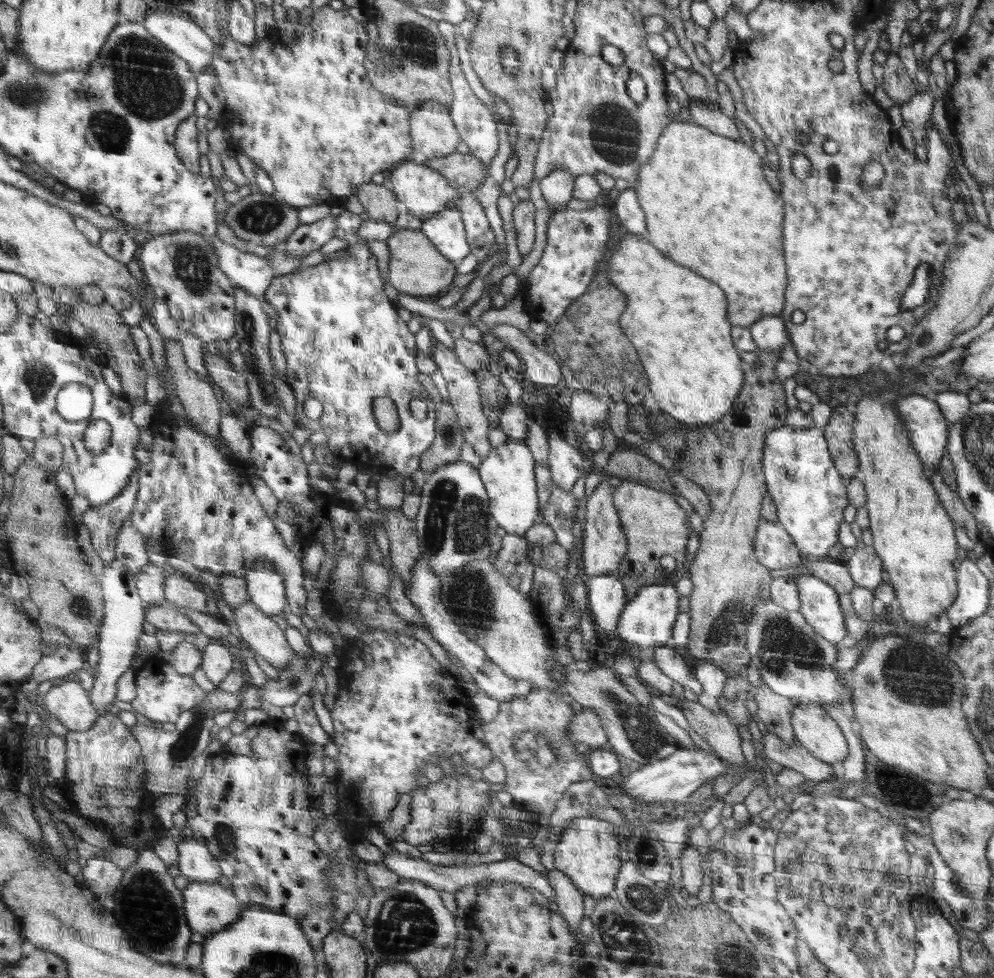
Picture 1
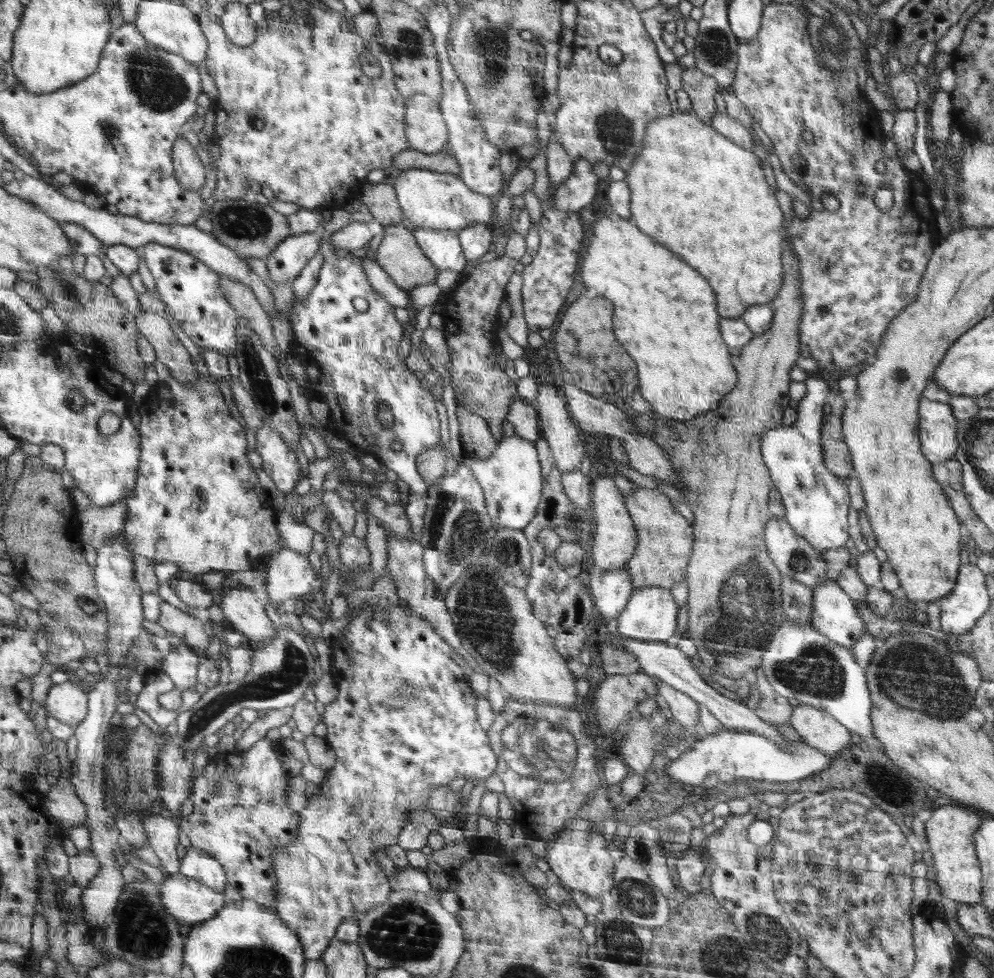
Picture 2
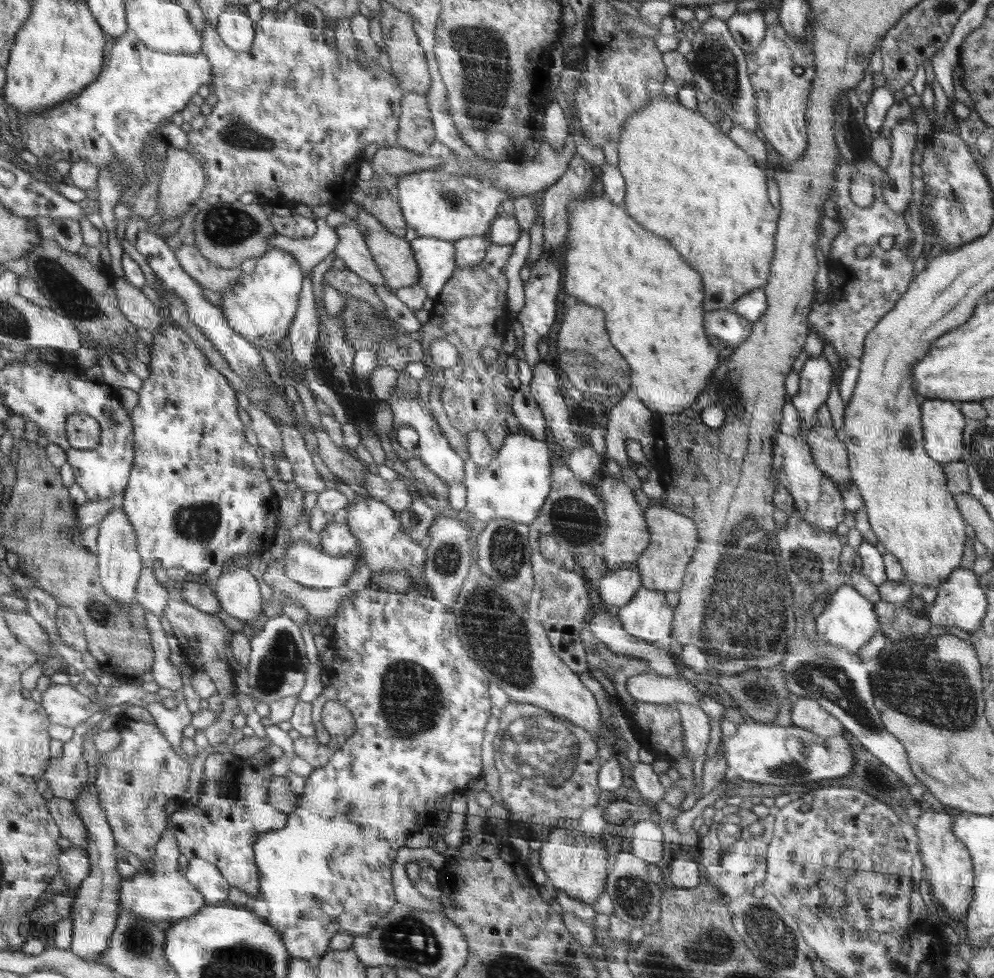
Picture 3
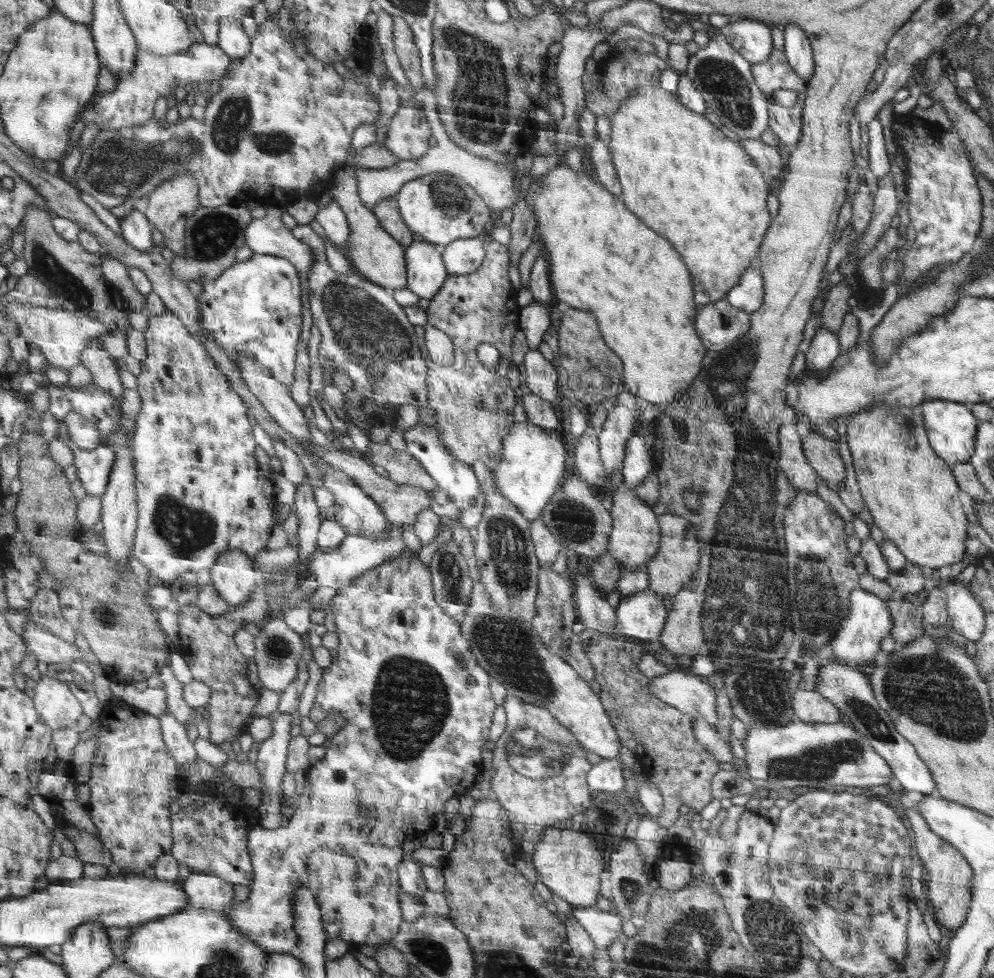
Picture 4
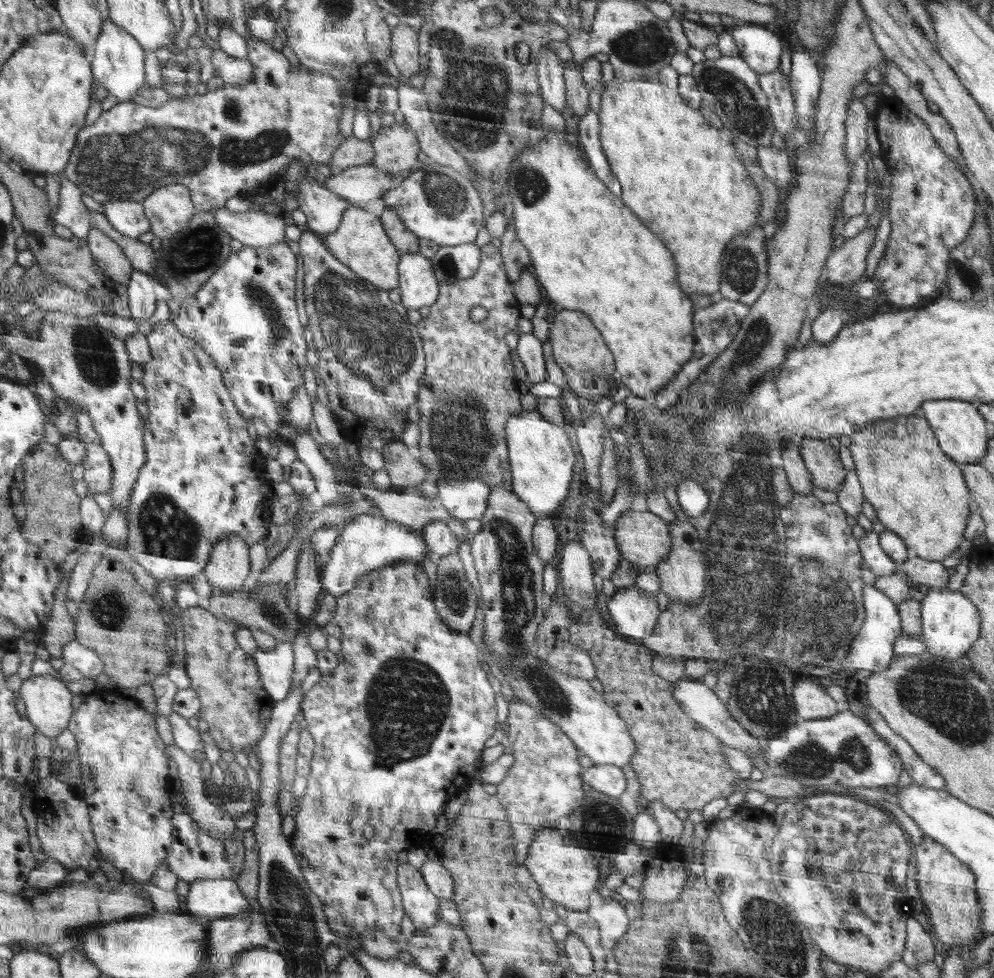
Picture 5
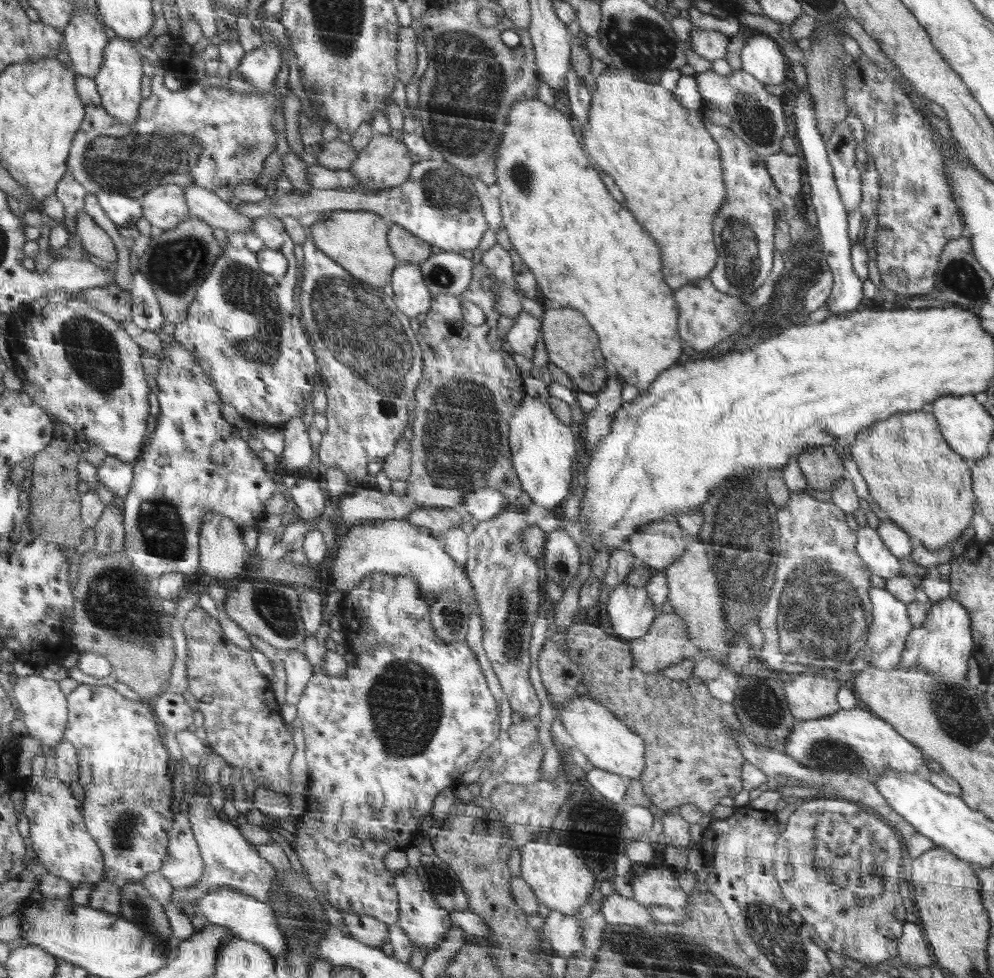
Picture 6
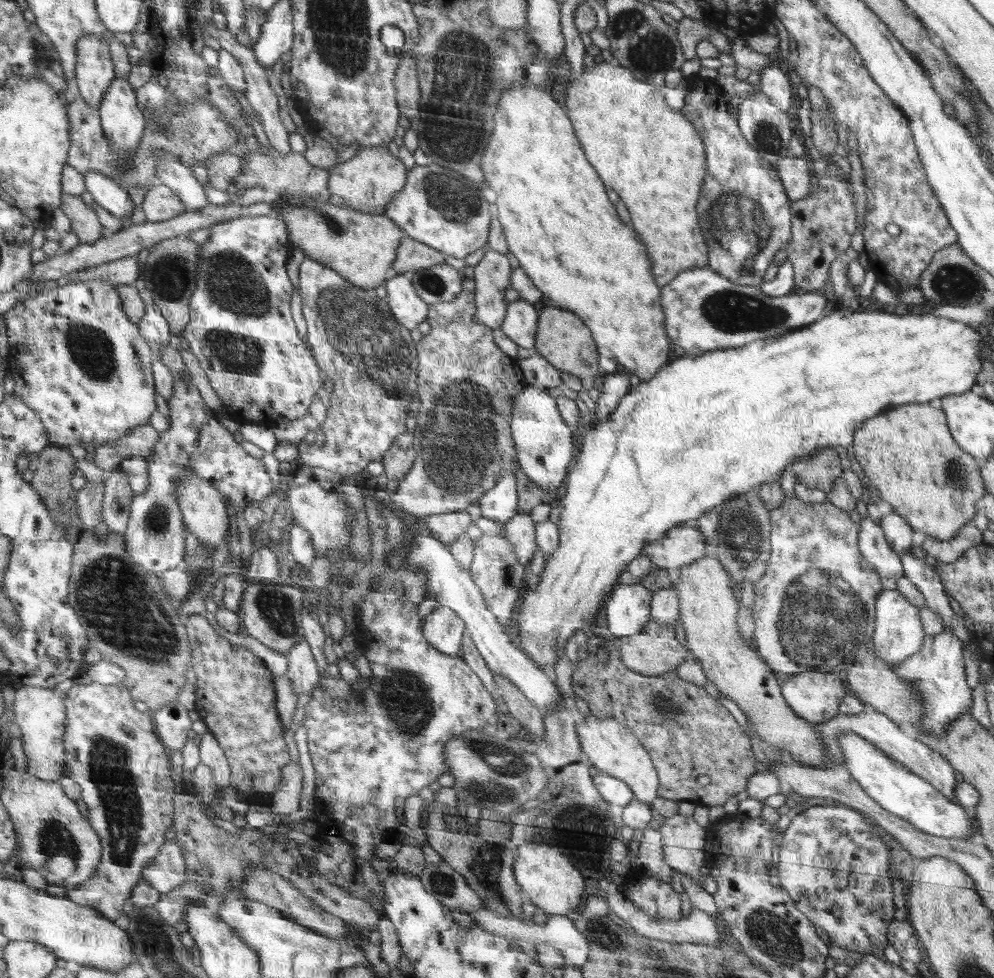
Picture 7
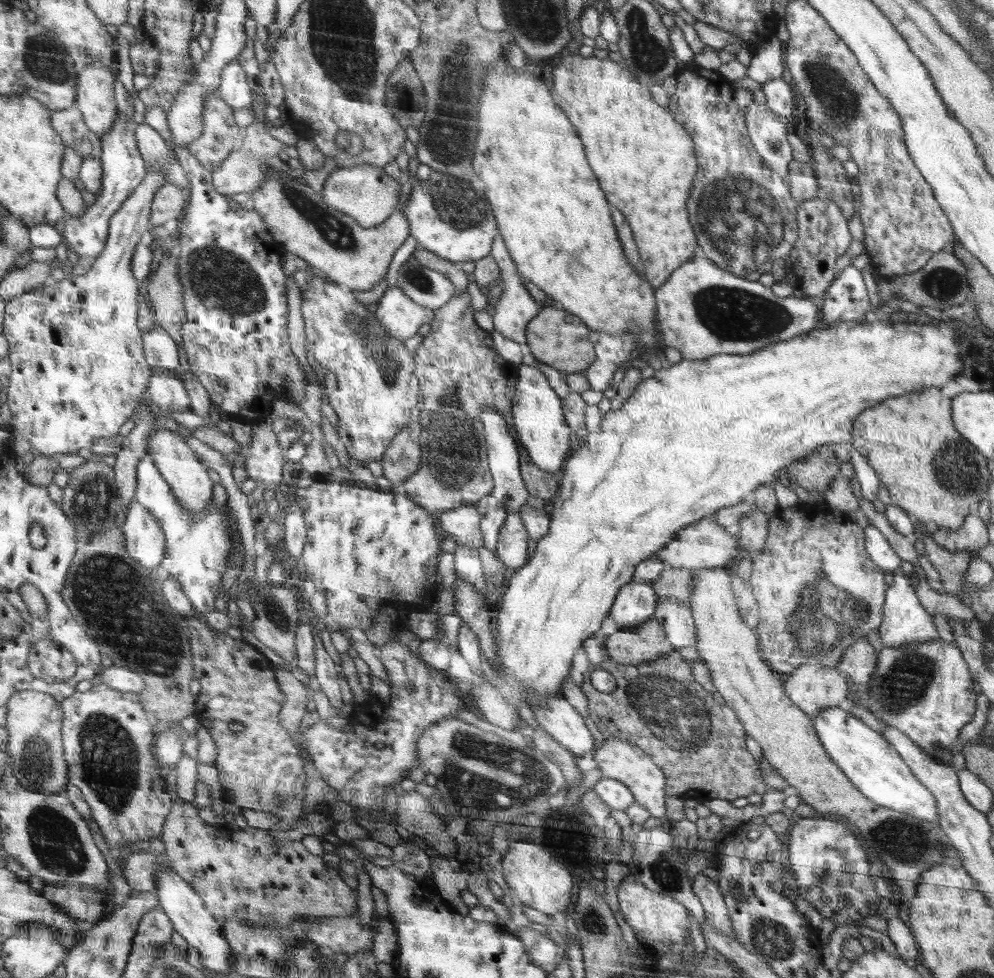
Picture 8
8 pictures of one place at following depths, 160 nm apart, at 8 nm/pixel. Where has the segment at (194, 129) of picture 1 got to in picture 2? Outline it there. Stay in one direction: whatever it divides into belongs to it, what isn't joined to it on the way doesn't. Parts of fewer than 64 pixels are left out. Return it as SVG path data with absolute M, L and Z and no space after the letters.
M183 134L176 143L174 154L175 169L180 182L192 191L200 191L208 180L208 169L204 166L196 147Z

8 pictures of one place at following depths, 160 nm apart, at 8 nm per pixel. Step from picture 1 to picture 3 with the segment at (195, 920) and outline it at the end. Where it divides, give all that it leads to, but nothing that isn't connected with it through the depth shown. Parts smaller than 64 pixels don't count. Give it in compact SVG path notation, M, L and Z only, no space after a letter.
M174 871L168 874L150 872L147 874L137 873L131 879L125 879L121 885L121 912L128 909L128 912L142 916L146 920L170 920L170 922L180 921L197 916L202 909L209 906L207 898L199 891L197 885L187 876L186 871Z

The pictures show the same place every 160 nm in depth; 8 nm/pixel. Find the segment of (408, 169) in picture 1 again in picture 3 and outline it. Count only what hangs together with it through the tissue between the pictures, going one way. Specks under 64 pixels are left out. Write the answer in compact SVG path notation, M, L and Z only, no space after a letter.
M440 169L408 173L395 187L409 228L420 236L449 241L465 236L482 236L496 218L500 204L509 198L502 189L493 187L488 181L483 183L472 176Z

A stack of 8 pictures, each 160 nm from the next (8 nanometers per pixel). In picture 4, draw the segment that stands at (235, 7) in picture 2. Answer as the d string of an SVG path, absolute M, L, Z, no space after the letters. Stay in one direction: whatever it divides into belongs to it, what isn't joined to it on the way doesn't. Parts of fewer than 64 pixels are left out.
M223 17L222 22L220 22L220 37L217 45L228 56L241 59L250 52L251 38L244 31L242 20Z

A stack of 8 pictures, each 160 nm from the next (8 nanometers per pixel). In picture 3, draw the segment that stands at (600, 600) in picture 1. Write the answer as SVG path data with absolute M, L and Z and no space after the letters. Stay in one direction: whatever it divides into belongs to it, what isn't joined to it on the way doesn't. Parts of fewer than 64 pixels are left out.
M621 568L618 571L609 571L598 582L600 598L606 605L624 606L642 587L640 574L636 570Z

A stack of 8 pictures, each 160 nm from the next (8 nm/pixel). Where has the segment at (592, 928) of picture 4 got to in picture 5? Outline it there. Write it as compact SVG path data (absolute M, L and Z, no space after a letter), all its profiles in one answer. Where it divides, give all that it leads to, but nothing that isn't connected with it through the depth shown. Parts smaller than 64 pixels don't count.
M614 899L598 900L597 905L587 910L587 914L599 925L600 945L604 950L610 951L631 929L625 910L620 902Z

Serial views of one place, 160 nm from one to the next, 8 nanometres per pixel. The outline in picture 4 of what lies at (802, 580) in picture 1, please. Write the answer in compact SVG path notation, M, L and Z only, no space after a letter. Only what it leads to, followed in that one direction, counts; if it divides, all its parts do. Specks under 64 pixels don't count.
M860 587L853 591L853 596L850 596L850 614L840 624L836 638L829 646L840 664L857 668L868 664L876 666L880 641L891 634L892 625L892 615L886 601Z

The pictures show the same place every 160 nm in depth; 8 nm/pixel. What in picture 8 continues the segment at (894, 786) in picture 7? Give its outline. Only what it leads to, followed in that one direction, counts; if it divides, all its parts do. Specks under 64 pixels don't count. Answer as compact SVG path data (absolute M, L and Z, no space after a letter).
M839 707L822 710L813 719L818 738L842 772L870 800L898 812L907 812L938 824L937 799L880 733Z

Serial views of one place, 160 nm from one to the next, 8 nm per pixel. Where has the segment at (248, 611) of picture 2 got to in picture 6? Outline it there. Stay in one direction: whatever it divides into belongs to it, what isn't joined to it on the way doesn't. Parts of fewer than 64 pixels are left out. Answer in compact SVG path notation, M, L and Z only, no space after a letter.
M208 513L206 517L201 530L201 566L206 574L221 583L232 584L232 578L238 578L246 566L246 546L242 542L242 532L236 521L218 513Z

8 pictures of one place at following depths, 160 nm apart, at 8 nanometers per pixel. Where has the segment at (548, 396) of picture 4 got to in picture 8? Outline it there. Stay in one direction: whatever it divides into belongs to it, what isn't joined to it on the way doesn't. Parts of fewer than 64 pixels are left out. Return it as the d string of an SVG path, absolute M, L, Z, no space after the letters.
M497 236L496 240L494 240L489 255L496 261L497 267L501 272L496 285L499 301L496 306L490 308L493 315L494 328L504 338L510 338L510 340L518 342L525 348L528 339L528 324L540 314L540 308L532 296L530 296L530 293L524 288L524 278L517 271L516 262L513 260L512 254L510 254L508 246L504 244L501 236Z

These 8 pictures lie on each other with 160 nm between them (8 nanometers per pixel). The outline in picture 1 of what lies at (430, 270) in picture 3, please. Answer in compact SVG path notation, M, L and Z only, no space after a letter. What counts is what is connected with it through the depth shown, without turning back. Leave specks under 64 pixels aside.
M458 200L450 204L441 214L424 220L419 232L429 237L438 252L454 264L460 264L463 258L471 252Z

